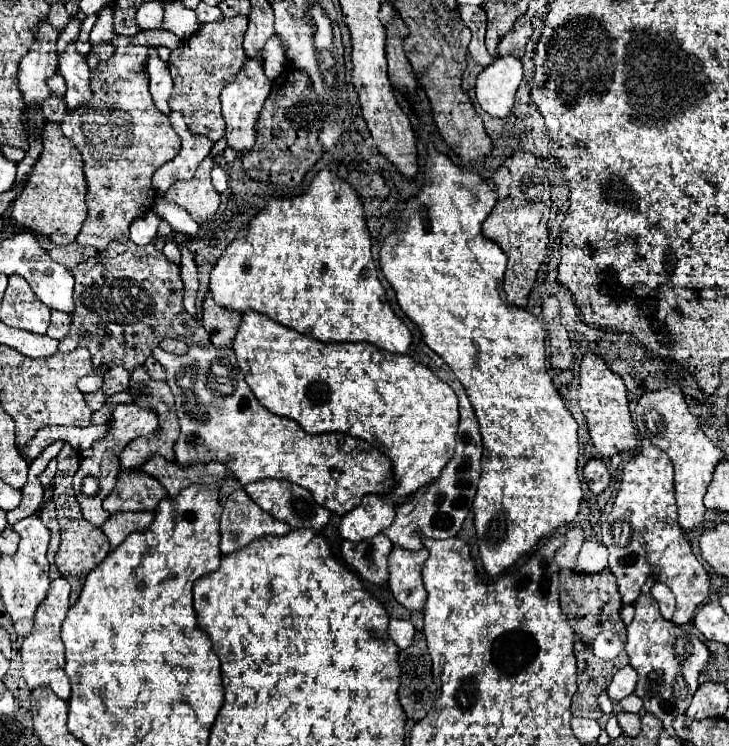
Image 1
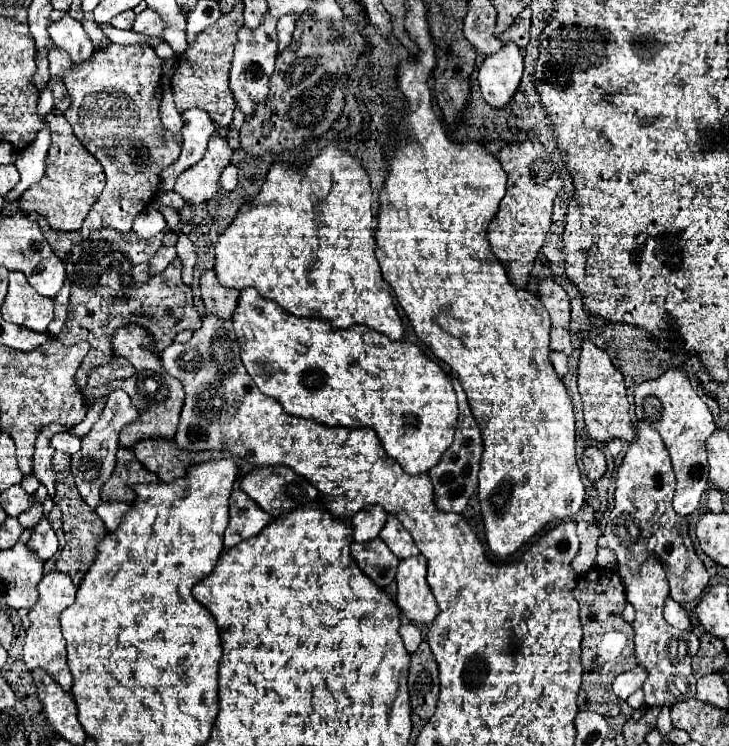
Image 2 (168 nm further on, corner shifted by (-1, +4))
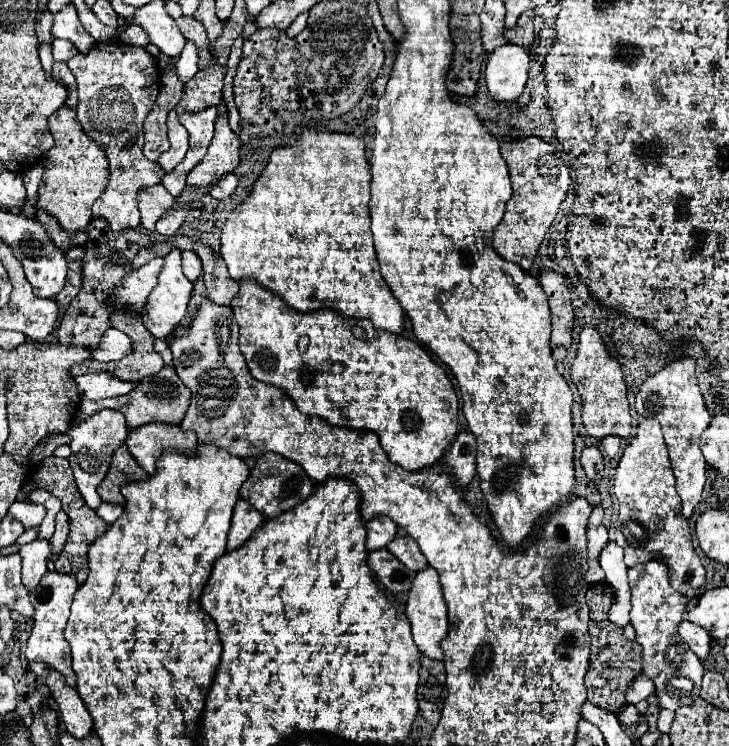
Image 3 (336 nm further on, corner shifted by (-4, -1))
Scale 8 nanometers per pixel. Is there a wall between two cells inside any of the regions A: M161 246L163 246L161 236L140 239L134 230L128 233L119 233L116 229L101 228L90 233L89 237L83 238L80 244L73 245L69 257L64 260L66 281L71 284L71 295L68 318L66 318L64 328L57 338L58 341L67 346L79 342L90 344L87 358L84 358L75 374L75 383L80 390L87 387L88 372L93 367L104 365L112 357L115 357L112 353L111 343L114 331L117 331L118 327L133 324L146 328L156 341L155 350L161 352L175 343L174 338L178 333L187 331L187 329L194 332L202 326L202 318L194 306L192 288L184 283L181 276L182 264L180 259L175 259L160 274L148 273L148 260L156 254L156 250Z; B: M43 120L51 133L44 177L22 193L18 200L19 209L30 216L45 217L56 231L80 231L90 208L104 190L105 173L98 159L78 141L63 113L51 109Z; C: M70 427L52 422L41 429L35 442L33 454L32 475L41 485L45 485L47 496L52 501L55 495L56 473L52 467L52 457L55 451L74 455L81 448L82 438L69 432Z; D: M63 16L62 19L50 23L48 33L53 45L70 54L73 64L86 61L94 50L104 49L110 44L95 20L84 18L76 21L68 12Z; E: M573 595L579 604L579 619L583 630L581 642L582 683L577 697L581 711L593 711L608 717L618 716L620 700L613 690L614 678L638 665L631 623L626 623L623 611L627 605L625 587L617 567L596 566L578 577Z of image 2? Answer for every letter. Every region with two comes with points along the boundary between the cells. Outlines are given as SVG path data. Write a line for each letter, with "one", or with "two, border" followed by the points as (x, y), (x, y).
A: one
B: one
C: two, border (68, 432), (58, 432), (50, 439), (49, 443), (55, 450)
D: two, border (80, 21), (81, 27), (86, 32), (94, 49)
E: one

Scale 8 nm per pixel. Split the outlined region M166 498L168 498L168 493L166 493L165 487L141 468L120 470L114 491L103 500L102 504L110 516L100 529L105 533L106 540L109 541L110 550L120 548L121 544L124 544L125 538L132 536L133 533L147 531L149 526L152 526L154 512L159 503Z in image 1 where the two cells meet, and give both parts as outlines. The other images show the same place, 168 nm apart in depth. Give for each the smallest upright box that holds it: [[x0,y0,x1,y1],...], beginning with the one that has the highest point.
[[103,470,168,515],[100,511,153,550]]

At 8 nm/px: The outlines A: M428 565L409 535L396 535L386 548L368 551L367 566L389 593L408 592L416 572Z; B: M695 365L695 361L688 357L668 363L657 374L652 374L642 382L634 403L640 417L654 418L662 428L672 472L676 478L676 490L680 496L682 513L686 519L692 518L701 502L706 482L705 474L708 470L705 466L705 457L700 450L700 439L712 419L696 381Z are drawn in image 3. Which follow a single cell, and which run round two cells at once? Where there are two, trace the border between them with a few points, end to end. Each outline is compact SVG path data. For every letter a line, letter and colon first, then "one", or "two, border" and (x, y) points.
A: two, border (385, 548), (406, 567), (415, 572)
B: one

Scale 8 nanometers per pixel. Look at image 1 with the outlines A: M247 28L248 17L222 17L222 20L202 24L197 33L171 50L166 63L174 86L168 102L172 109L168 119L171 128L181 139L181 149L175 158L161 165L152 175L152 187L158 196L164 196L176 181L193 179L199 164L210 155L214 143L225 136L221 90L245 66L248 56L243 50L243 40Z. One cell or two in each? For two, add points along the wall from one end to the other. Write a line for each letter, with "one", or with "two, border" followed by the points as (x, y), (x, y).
A: two, border (171, 110), (177, 110), (182, 115), (191, 133), (205, 136), (213, 143)

